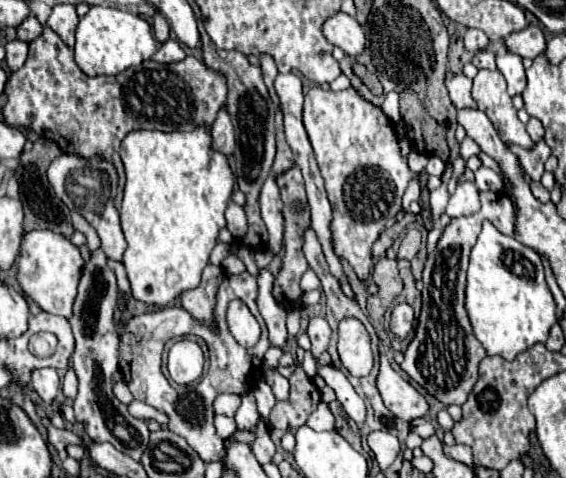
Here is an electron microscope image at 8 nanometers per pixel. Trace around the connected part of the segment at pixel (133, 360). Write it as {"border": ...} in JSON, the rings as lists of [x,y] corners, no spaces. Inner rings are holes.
{"border":[[[242,272],[238,276],[226,276],[224,282],[220,284],[218,304],[214,310],[216,320],[218,320],[218,334],[212,334],[210,330],[202,328],[202,324],[192,320],[192,316],[184,308],[176,308],[176,306],[162,308],[158,312],[150,312],[150,314],[142,314],[142,316],[132,316],[132,318],[122,322],[122,334],[120,334],[120,346],[118,346],[118,364],[120,364],[122,378],[128,384],[134,400],[146,402],[146,404],[154,406],[156,410],[164,412],[170,418],[168,428],[172,432],[176,432],[178,436],[182,436],[198,452],[198,456],[204,462],[218,460],[222,450],[224,450],[222,438],[218,438],[216,430],[214,430],[214,410],[212,410],[214,398],[222,392],[246,394],[256,386],[258,374],[262,376],[262,372],[260,372],[262,370],[260,368],[262,356],[270,346],[268,332],[262,330],[262,336],[254,348],[244,348],[234,340],[234,336],[230,334],[230,330],[224,322],[226,304],[232,302],[232,298],[242,300],[250,308],[250,312],[256,316],[256,320],[262,322],[262,318],[256,310],[256,296],[258,296],[256,276],[252,276],[250,272]],[[186,334],[196,334],[196,336],[204,338],[208,352],[210,352],[208,376],[202,378],[194,386],[194,392],[186,392],[186,388],[178,388],[178,390],[172,388],[168,384],[168,380],[164,378],[164,374],[160,372],[160,358],[162,358],[162,350],[164,350],[166,340],[172,340],[176,336],[186,336]]]}

